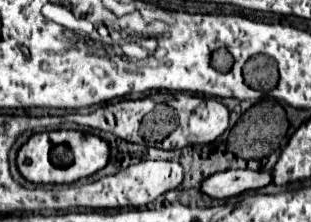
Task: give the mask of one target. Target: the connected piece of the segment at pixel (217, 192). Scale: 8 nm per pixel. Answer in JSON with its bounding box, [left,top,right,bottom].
[199,169,271,199]

